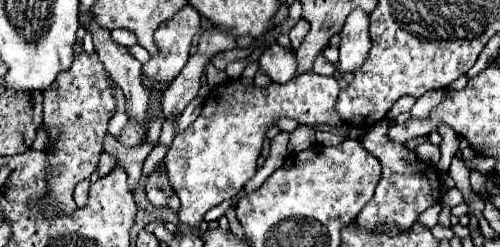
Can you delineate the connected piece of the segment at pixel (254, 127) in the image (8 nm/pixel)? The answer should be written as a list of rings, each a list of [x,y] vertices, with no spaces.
[[[312,70],[298,74],[296,78],[292,78],[286,84],[270,84],[266,88],[246,88],[242,84],[242,80],[228,80],[220,86],[216,86],[205,99],[200,116],[186,128],[186,132],[178,134],[164,158],[166,164],[166,172],[170,178],[170,184],[174,188],[174,192],[178,194],[182,208],[178,212],[180,222],[184,226],[198,226],[204,218],[204,214],[218,206],[224,200],[230,200],[232,196],[236,196],[250,178],[254,178],[256,168],[258,168],[258,156],[266,138],[266,132],[270,126],[276,126],[276,122],[282,116],[288,118],[296,118],[300,120],[300,124],[330,124],[330,126],[340,126],[342,120],[338,118],[338,112],[334,110],[334,102],[338,98],[338,82],[332,76],[320,76],[314,74]]]

